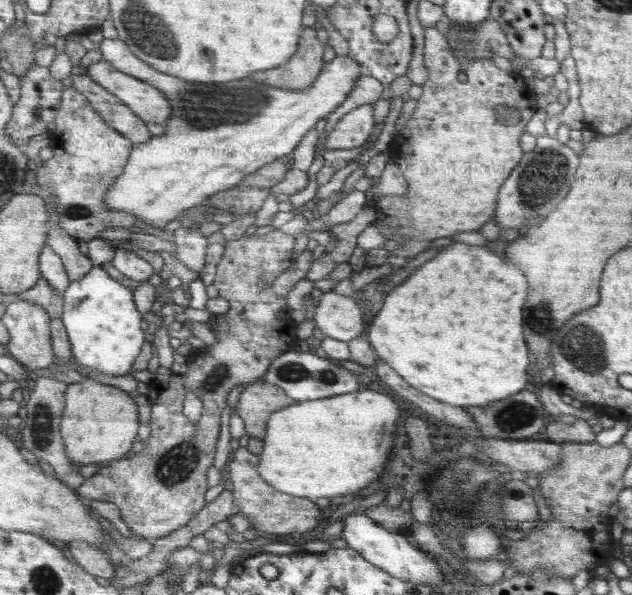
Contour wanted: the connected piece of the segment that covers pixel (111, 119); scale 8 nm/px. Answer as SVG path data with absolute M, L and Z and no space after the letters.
M68 41L65 46L64 52L71 56L73 64L70 74L70 79L73 80L71 88L87 98L89 105L101 114L107 125L129 137L135 144L148 142L151 134L145 122L114 94L92 81L87 68L79 65L81 58L87 52L86 49L78 41Z

